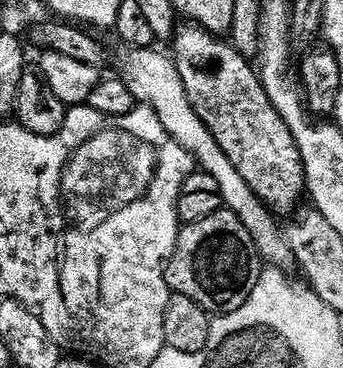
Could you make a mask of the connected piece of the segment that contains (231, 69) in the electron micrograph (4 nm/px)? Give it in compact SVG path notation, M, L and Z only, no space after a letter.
M194 22L181 25L173 31L171 57L179 68L179 80L183 80L191 108L266 209L277 216L291 213L301 198L303 202L305 173L299 148L287 124L267 100L260 73L224 37L210 34Z

